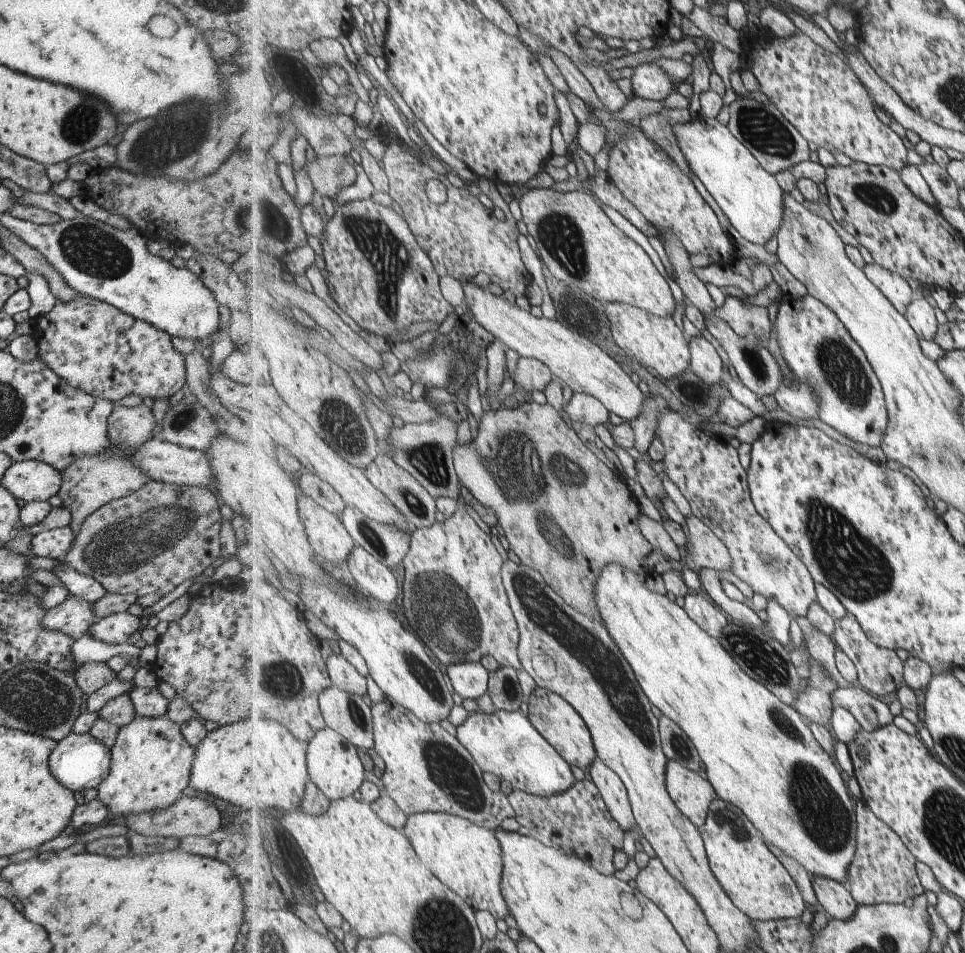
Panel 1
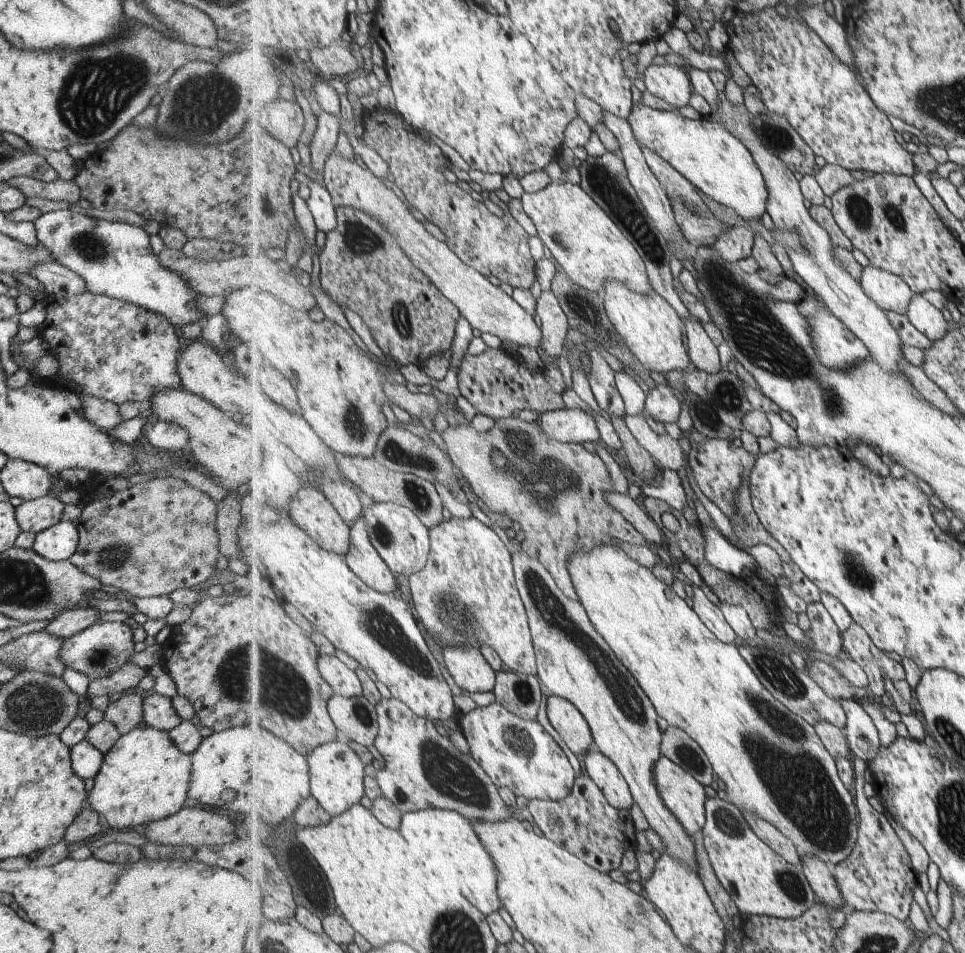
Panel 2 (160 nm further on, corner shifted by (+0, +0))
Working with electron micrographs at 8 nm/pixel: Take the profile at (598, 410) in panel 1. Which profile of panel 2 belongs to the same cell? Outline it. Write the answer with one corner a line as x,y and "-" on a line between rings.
571,408
559,409
556,411
549,411
541,414
537,422
541,425
544,432
554,441
561,443
577,443
587,444
587,442
597,443
599,438
599,425
596,418
590,413
593,408
587,410
572,410

